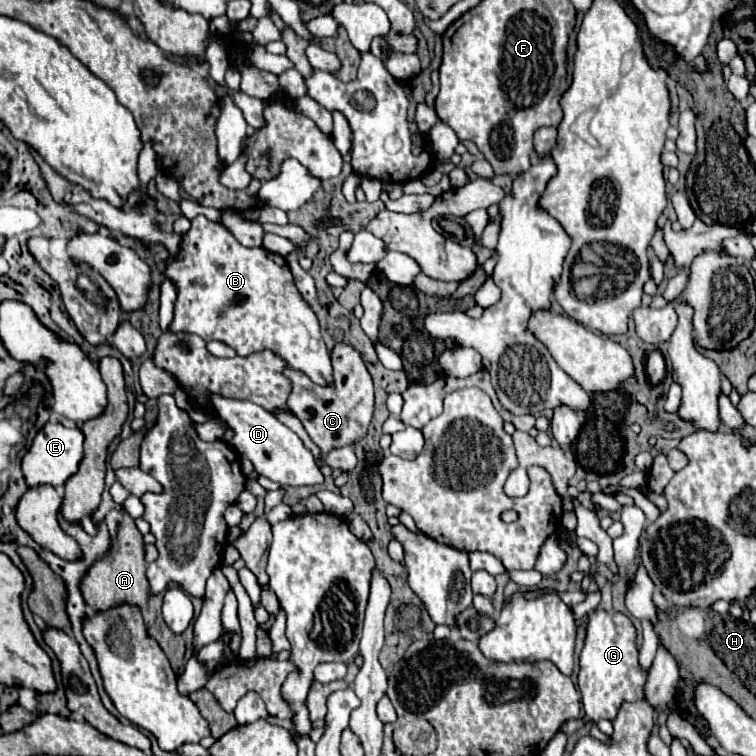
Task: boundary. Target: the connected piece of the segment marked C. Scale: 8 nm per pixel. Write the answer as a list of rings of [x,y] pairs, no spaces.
[[[337,342],[331,350],[333,364],[333,384],[331,386],[315,386],[307,374],[299,374],[299,370],[285,368],[283,374],[291,380],[293,390],[287,398],[287,408],[301,420],[309,438],[319,446],[321,458],[327,456],[333,448],[351,446],[367,434],[367,428],[373,418],[373,380],[361,358],[361,354],[343,342]]]

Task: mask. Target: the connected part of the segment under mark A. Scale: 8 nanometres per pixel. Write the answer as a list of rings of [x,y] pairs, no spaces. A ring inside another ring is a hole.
[[[123,512],[123,520],[119,522],[117,534],[111,540],[111,550],[107,550],[107,554],[103,554],[103,558],[99,558],[99,562],[95,562],[95,566],[89,566],[89,570],[85,572],[85,576],[79,582],[79,590],[85,598],[85,604],[87,604],[89,612],[107,610],[107,608],[117,606],[121,602],[137,604],[143,612],[147,632],[159,642],[159,646],[163,648],[163,652],[167,654],[167,658],[171,662],[171,668],[175,672],[183,672],[187,660],[191,658],[191,654],[194,652],[193,624],[200,614],[203,598],[191,596],[194,606],[194,619],[182,634],[173,633],[173,630],[163,622],[161,614],[163,598],[149,594],[149,584],[147,584],[147,578],[145,578],[145,562],[143,562],[143,538],[141,538],[141,532],[135,528],[133,518],[127,512]]]

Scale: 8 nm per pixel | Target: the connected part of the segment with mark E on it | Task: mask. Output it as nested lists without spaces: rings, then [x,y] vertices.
[[[47,422],[39,434],[33,438],[31,448],[23,456],[23,476],[27,480],[27,486],[39,486],[39,484],[51,484],[51,486],[63,486],[65,480],[75,474],[79,462],[83,458],[83,434],[77,428],[67,428],[63,424]]]

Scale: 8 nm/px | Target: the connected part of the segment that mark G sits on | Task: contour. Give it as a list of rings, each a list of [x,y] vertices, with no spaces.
[[[595,610],[587,620],[587,638],[579,656],[579,690],[583,696],[585,718],[577,724],[561,726],[567,735],[576,732],[587,722],[599,722],[603,718],[613,720],[617,716],[617,708],[623,700],[635,702],[643,698],[643,684],[647,680],[647,672],[643,672],[637,664],[637,644],[635,644],[635,628],[625,614],[607,614]]]

